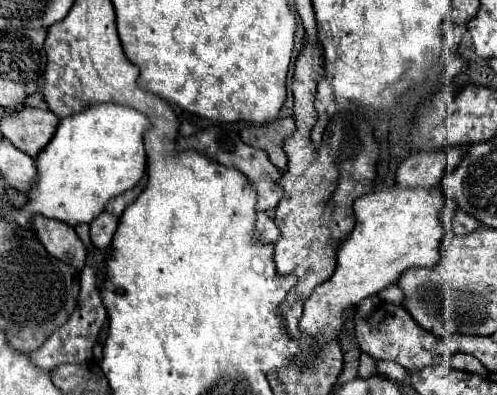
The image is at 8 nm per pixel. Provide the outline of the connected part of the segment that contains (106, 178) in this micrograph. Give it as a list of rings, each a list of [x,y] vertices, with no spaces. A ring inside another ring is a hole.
[[[97,104],[63,118],[55,138],[35,160],[37,186],[33,186],[35,190],[29,190],[29,202],[21,210],[13,210],[3,196],[1,216],[17,222],[21,228],[31,228],[29,218],[35,214],[63,220],[69,226],[91,222],[103,212],[109,198],[133,188],[143,178],[147,164],[143,134],[149,128],[151,122],[145,114],[119,104]]]

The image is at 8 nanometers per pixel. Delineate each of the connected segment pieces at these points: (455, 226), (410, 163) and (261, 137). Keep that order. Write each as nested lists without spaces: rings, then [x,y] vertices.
[[[445,210],[443,212],[443,224],[447,230],[453,230],[453,234],[457,234],[457,236],[467,236],[467,234],[473,234],[481,228],[477,218],[465,214],[463,210],[459,210],[455,214],[449,214],[449,210]]]
[[[453,146],[447,150],[411,154],[397,170],[397,184],[401,188],[437,186],[441,184],[441,178],[445,178],[445,172],[451,172],[463,162],[461,158],[465,158],[467,150],[469,146]]]
[[[279,118],[261,126],[247,126],[241,130],[241,140],[253,148],[267,152],[269,160],[283,172],[287,168],[287,156],[283,152],[283,140],[295,132],[293,118]]]

